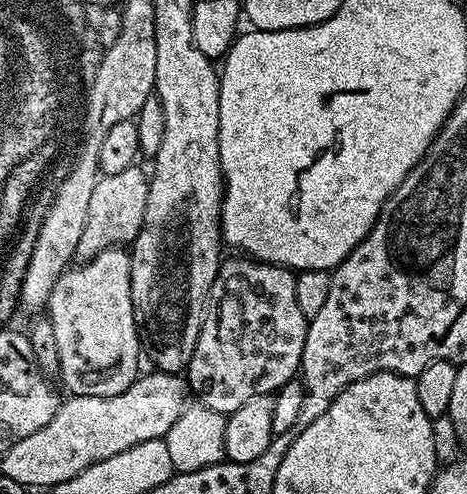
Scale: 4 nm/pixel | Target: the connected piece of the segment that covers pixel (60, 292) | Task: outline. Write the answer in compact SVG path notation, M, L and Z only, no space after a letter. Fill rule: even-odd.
M124 247L108 248L87 261L70 267L59 278L47 305L47 318L55 330L55 346L59 346L59 380L62 380L75 396L107 398L123 394L139 375L137 359L143 352L143 340L139 335L139 317L133 309L131 298L130 253Z

